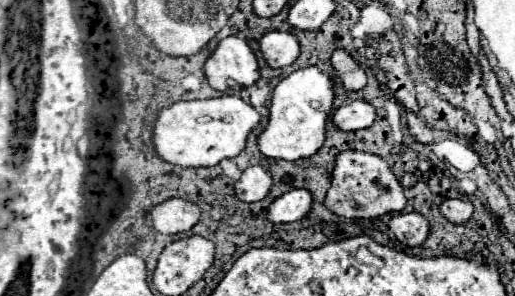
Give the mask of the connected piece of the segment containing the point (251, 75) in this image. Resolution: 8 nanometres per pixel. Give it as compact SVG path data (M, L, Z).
M233 35L219 41L215 51L205 61L203 71L209 85L223 93L231 85L249 87L259 79L257 59L251 47Z

